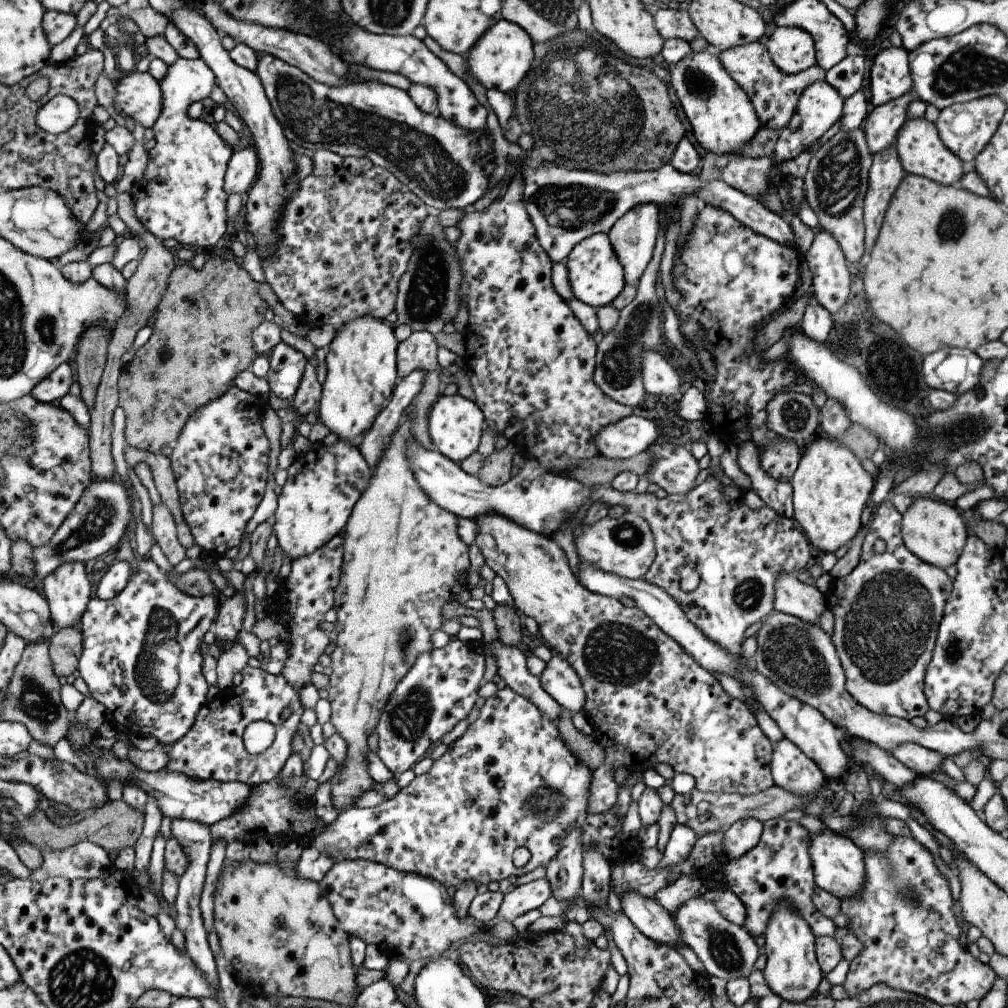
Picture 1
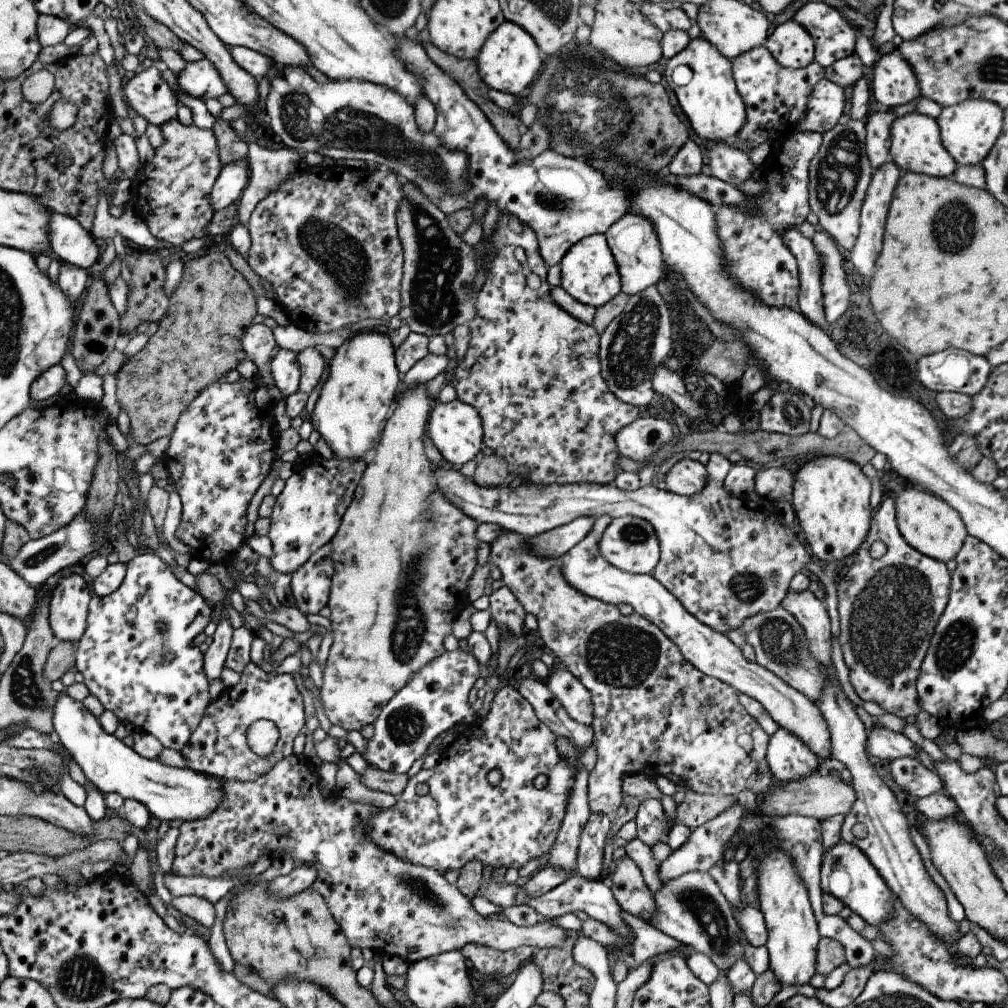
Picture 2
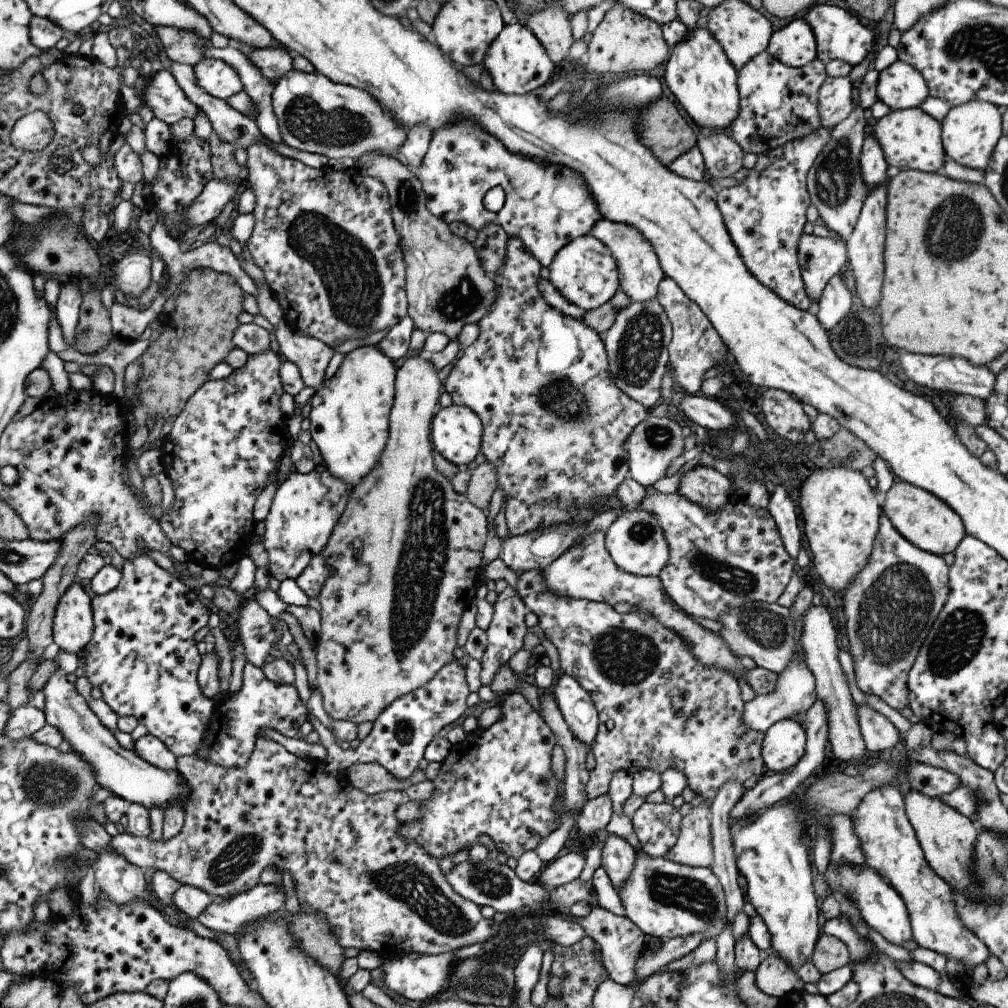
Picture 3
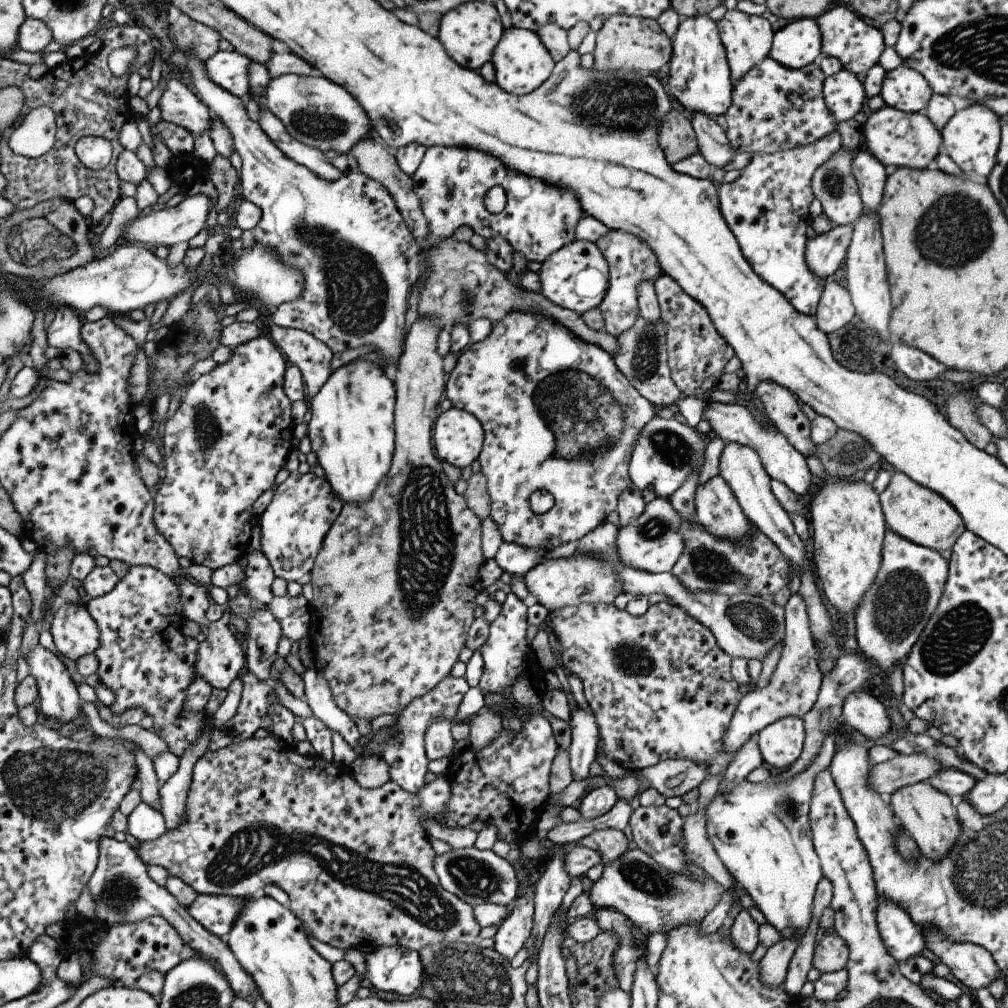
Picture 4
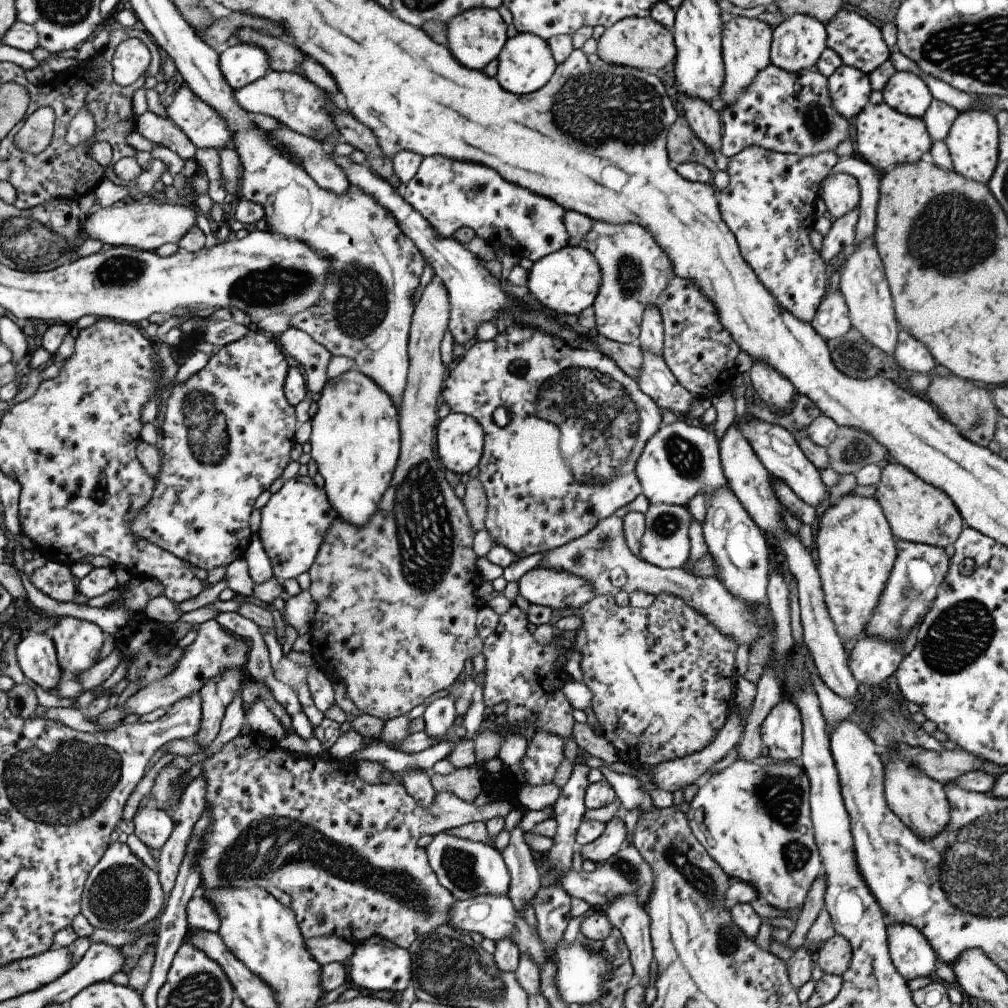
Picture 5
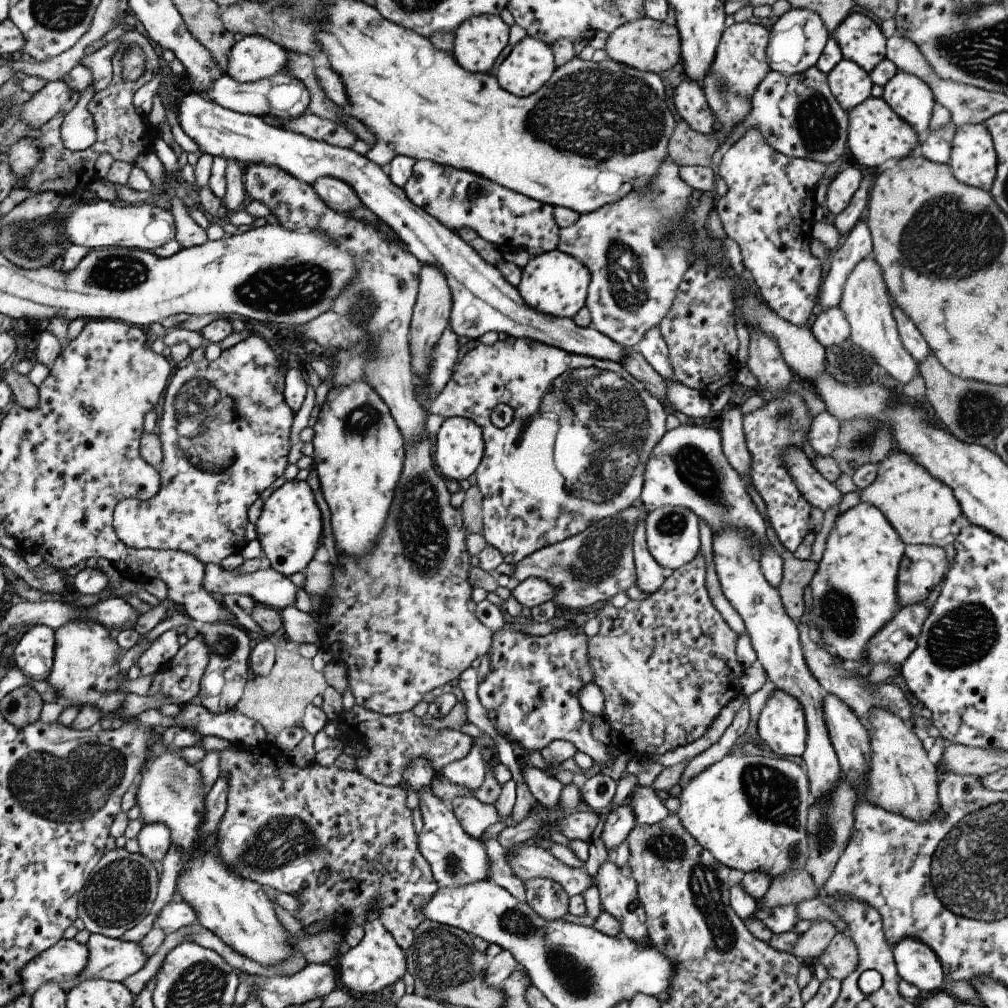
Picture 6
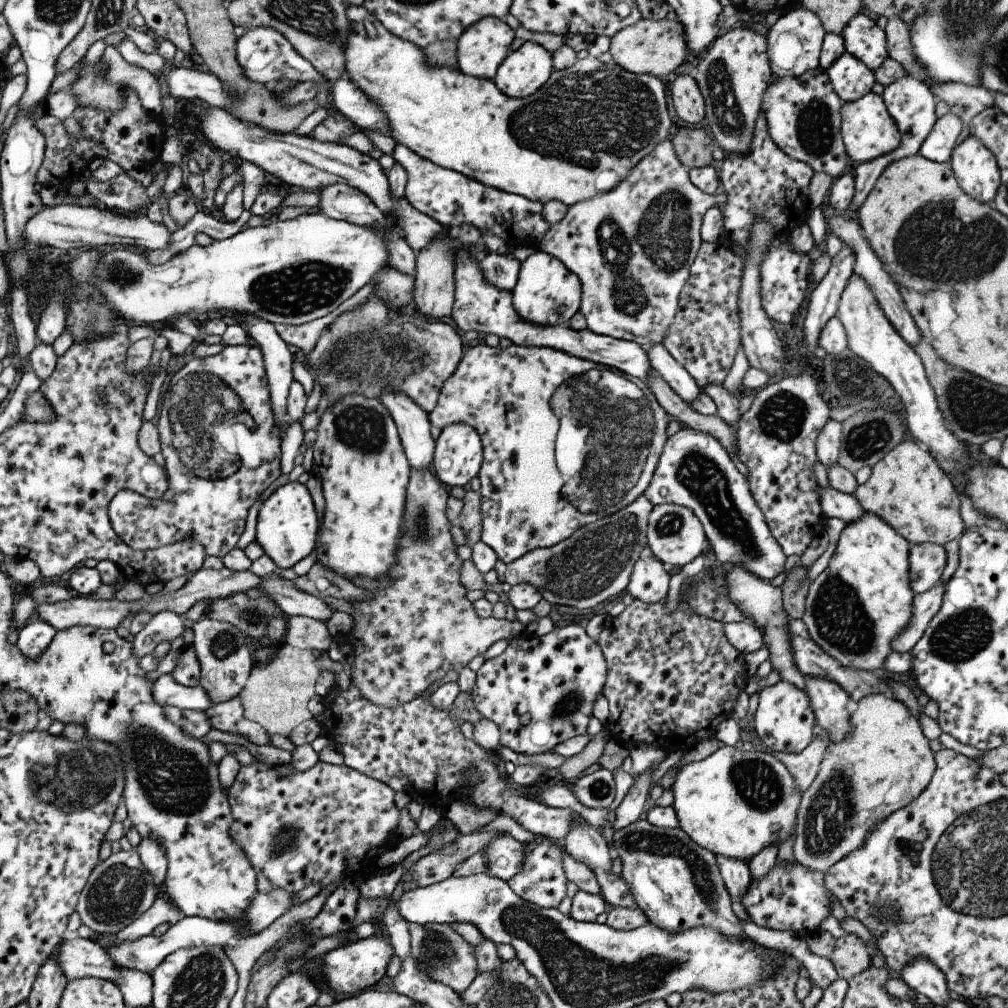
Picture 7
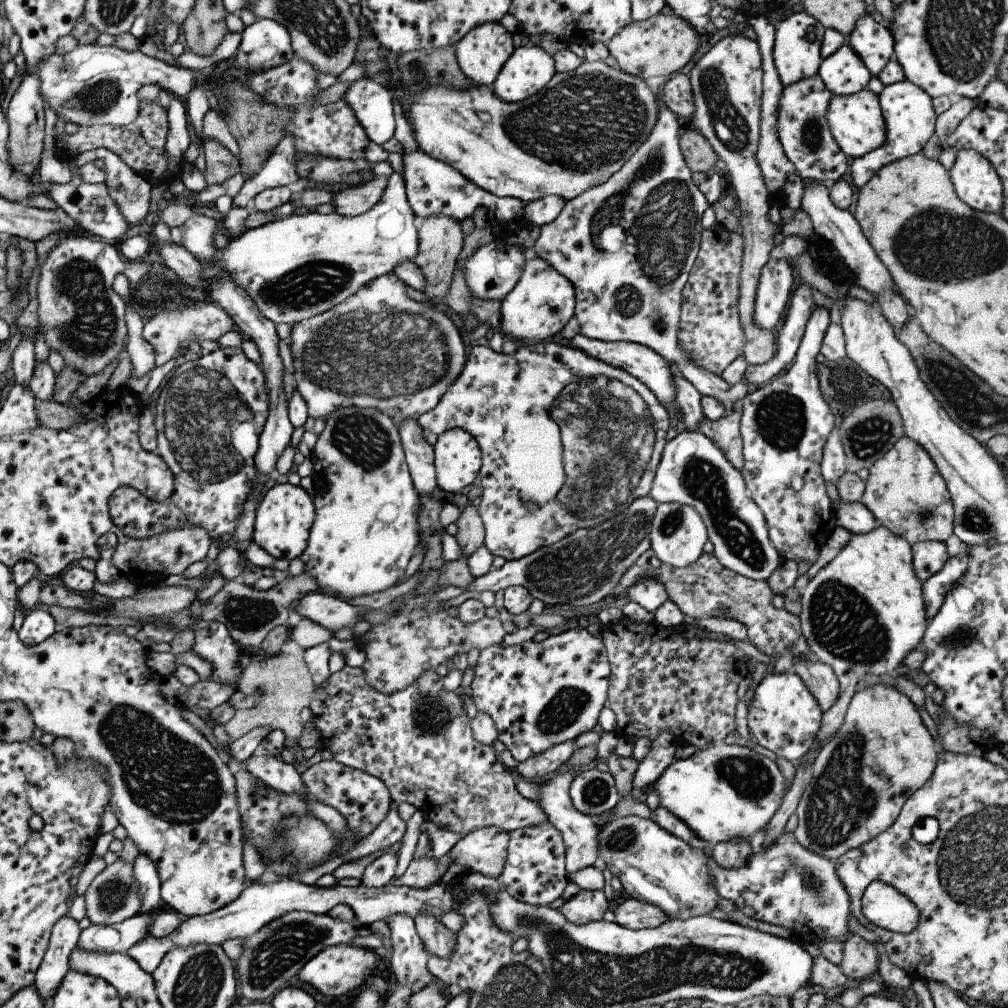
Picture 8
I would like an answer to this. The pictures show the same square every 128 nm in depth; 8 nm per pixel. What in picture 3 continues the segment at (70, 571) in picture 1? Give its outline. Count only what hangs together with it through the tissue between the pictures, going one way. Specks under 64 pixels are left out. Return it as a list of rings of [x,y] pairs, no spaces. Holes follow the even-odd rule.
[[[72,583],[60,597],[53,616],[53,642],[77,655],[82,654],[94,630],[92,599],[86,589]]]

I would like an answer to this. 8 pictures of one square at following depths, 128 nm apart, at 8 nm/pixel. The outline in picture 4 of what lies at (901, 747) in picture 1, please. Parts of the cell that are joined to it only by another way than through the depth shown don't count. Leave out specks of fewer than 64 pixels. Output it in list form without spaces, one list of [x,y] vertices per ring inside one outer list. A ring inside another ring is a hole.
[[[863,691],[853,692],[844,699],[842,721],[869,742],[890,732],[890,718],[886,708],[876,697]]]

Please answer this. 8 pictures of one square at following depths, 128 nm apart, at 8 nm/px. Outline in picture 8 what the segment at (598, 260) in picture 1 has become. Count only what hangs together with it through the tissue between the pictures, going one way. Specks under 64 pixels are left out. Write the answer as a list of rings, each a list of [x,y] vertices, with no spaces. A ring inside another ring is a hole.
[[[530,253],[523,264],[520,280],[502,301],[501,328],[498,330],[503,337],[528,345],[558,336],[574,316],[574,285],[546,260]]]

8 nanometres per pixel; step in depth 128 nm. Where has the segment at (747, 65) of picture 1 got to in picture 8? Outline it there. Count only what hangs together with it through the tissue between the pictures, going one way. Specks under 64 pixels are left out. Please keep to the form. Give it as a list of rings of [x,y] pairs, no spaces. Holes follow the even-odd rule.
[[[820,75],[802,78],[783,87],[777,120],[778,138],[786,156],[794,164],[796,174],[802,179],[828,185],[847,177],[848,170],[848,157],[838,146],[826,118],[832,97]]]

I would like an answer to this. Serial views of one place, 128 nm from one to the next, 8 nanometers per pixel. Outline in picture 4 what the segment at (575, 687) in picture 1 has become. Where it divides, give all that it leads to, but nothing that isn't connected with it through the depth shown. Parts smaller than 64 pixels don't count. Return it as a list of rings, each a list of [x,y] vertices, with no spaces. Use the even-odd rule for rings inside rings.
[[[578,707],[570,713],[571,744],[569,747],[570,766],[573,781],[589,776],[590,764],[598,752],[599,726],[594,713]]]

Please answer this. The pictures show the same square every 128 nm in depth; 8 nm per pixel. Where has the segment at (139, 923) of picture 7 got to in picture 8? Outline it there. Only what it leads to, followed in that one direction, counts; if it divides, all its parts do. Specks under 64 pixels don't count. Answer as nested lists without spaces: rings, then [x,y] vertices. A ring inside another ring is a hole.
[[[138,913],[120,924],[91,924],[81,931],[78,947],[98,952],[126,952],[149,934],[153,918],[154,913]]]

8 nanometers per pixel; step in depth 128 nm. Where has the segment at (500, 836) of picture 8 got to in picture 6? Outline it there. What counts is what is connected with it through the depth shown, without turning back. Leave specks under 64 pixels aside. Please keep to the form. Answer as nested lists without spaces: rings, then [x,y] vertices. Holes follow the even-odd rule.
[[[522,846],[518,850],[514,850],[510,854],[510,860],[507,860],[510,866],[510,870],[516,878],[522,881],[528,881],[532,878],[548,878],[548,880],[554,880],[558,882],[563,888],[569,898],[577,896],[578,894],[585,893],[591,886],[595,885],[594,877],[589,876],[586,870],[583,868],[572,868],[566,864],[562,864],[560,860],[556,860],[549,850],[544,850],[540,847]]]

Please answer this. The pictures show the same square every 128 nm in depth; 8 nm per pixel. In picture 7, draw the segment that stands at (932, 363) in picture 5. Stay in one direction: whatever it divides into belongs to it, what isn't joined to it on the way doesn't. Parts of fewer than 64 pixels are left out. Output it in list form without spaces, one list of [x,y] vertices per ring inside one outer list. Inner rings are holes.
[[[826,206],[825,221],[827,233],[834,233],[841,238],[843,244],[849,244],[856,255],[854,274],[861,276],[867,280],[870,288],[873,290],[874,296],[877,298],[880,308],[886,313],[888,320],[894,325],[894,328],[898,331],[898,334],[911,346],[916,347],[923,340],[923,335],[920,334],[912,315],[908,312],[902,295],[898,290],[898,287],[894,284],[893,278],[886,272],[882,261],[878,258],[878,255],[872,250],[869,242],[862,234],[861,227],[857,219],[850,214],[836,214]]]

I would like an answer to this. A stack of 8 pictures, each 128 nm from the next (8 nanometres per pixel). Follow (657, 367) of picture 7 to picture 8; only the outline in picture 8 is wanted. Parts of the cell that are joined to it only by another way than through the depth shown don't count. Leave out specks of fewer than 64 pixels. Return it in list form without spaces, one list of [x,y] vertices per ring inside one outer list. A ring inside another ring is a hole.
[[[670,363],[671,370],[674,372],[675,402],[684,413],[683,422],[688,431],[698,431],[698,423],[704,418],[701,407],[703,395],[689,381],[682,376],[674,363]]]

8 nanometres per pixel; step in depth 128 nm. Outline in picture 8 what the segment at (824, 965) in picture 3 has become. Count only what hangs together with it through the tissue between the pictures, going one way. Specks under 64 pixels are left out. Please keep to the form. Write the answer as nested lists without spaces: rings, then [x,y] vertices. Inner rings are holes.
[[[852,935],[843,942],[840,970],[848,980],[860,983],[878,970],[878,952],[874,945],[859,935]]]

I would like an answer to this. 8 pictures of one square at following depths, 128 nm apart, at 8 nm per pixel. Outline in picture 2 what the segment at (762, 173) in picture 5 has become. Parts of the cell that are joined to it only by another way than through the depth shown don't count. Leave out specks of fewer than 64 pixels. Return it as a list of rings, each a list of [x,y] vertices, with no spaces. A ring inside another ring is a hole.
[[[796,132],[794,133],[788,140],[782,143],[779,147],[774,146],[772,153],[766,158],[766,160],[762,164],[762,170],[764,172],[763,181],[766,183],[767,191],[762,196],[754,196],[751,198],[751,203],[753,207],[758,207],[761,210],[761,214],[756,217],[753,213],[744,213],[743,211],[739,211],[734,207],[715,207],[713,209],[715,214],[715,219],[717,222],[717,235],[720,239],[722,245],[722,252],[723,252],[723,261],[725,262],[725,270],[729,273],[729,276],[732,279],[735,279],[737,283],[740,285],[743,291],[749,292],[754,295],[757,299],[760,299],[765,305],[769,307],[778,307],[782,308],[789,307],[795,308],[796,302],[799,299],[799,268],[797,265],[797,260],[794,258],[790,249],[782,242],[781,239],[781,232],[784,229],[798,229],[799,226],[807,220],[807,216],[811,213],[811,208],[809,207],[809,164],[814,155],[817,154],[819,148],[822,146],[823,143],[823,135],[820,133],[813,133],[813,132]]]

